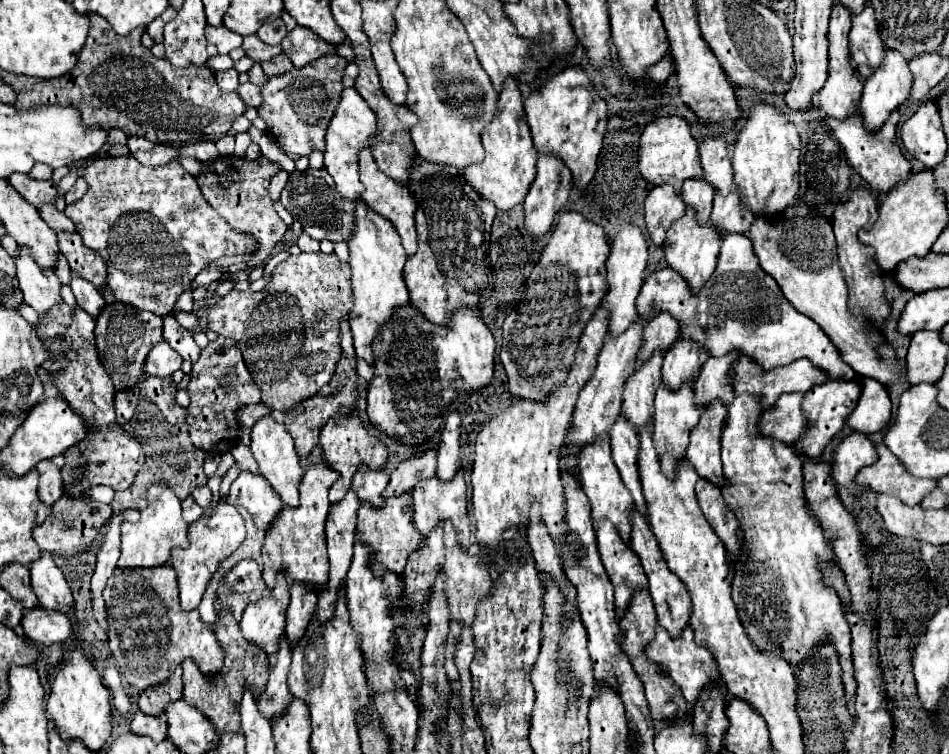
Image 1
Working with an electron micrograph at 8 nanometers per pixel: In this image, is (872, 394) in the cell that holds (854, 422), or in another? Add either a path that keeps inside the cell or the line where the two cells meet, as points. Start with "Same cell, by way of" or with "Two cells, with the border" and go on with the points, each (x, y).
Same cell, by way of (864, 397)

